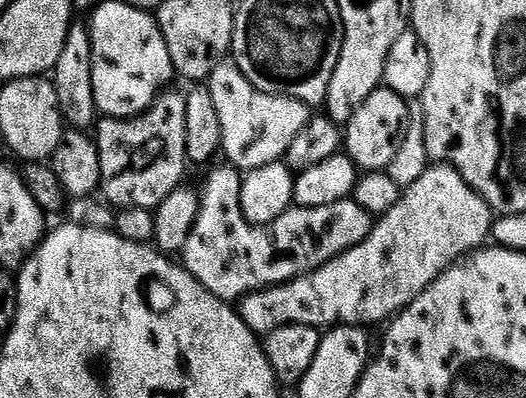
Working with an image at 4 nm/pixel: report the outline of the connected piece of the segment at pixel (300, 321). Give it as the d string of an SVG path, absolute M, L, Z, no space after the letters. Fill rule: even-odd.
M430 164L415 183L403 190L399 203L376 218L367 239L294 281L248 293L236 306L237 313L252 333L258 335L288 325L313 325L325 331L339 325L370 327L380 321L388 322L406 309L450 265L456 265L466 255L482 248L490 240L494 220L495 214L488 203L465 182L455 167Z

